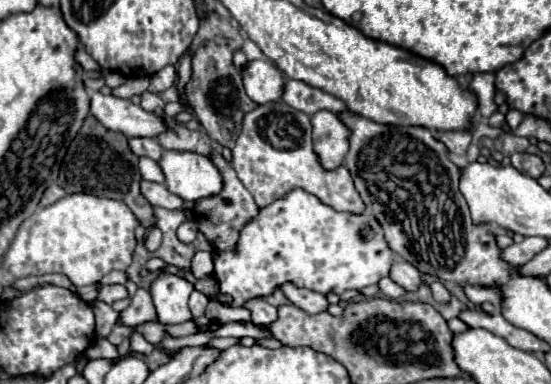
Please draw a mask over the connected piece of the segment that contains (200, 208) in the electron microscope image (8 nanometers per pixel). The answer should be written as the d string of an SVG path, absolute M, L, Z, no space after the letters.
M212 149L210 161L218 167L218 171L222 175L222 191L216 193L216 195L212 195L212 197L198 199L194 203L194 221L198 225L198 231L206 237L206 241L216 251L232 251L236 247L236 243L238 243L238 237L240 237L242 227L246 223L250 223L258 215L260 207L254 203L250 191L236 177L236 171L232 169L232 165L216 149Z

